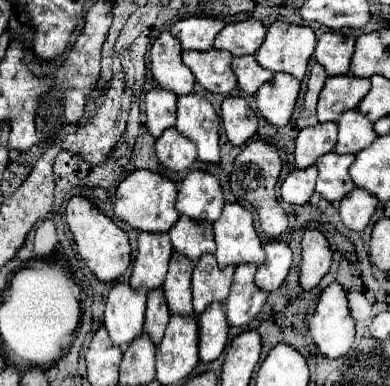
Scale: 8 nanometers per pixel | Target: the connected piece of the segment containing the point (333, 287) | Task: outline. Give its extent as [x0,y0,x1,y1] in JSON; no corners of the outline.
[309,282,355,358]

